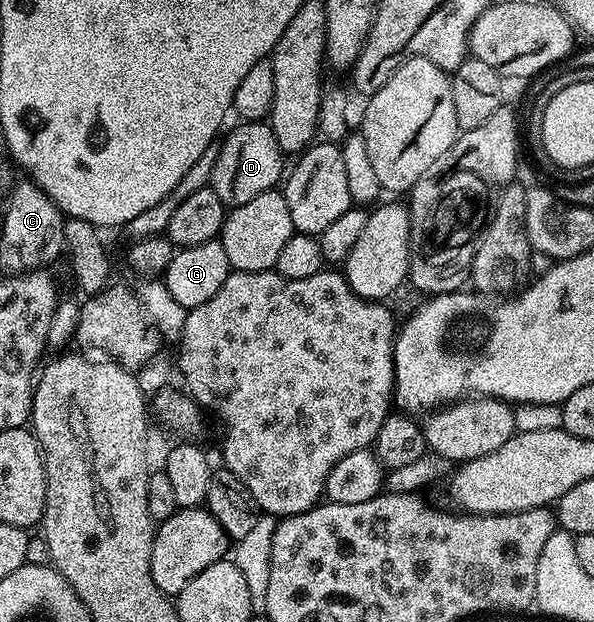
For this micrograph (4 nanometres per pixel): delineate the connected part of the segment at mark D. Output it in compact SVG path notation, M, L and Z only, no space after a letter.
M242 121L230 132L225 132L220 143L220 157L216 157L216 165L212 169L209 186L213 187L216 197L227 208L233 209L252 201L252 197L260 197L260 193L273 191L283 182L284 152L276 141L276 133L272 133L269 122Z

